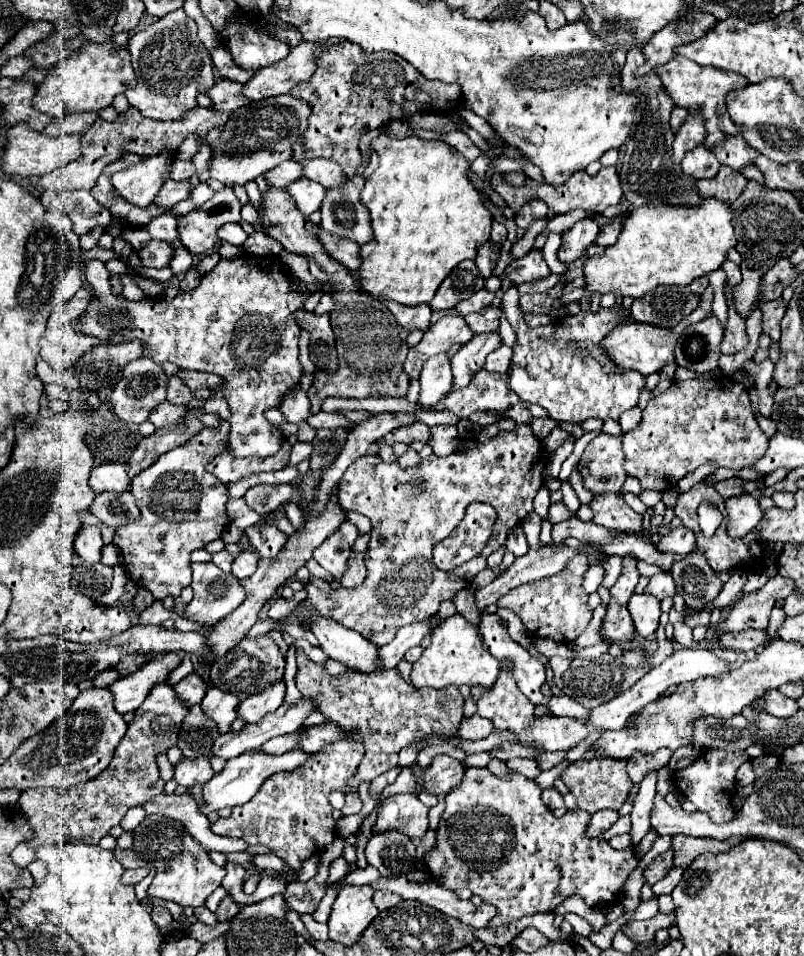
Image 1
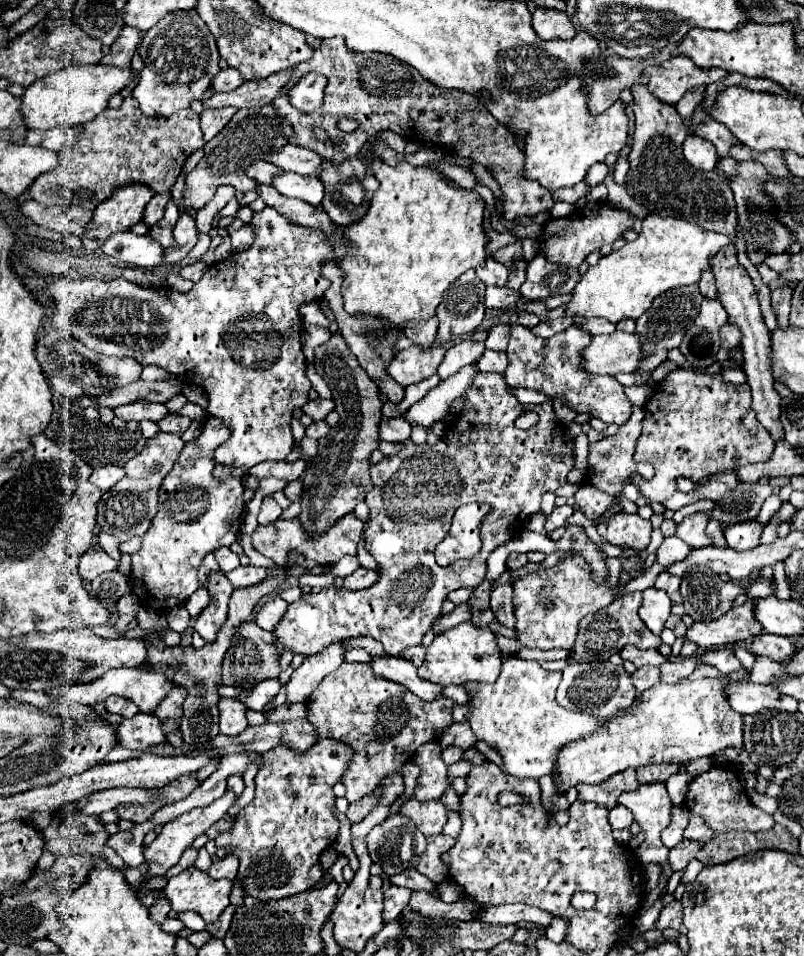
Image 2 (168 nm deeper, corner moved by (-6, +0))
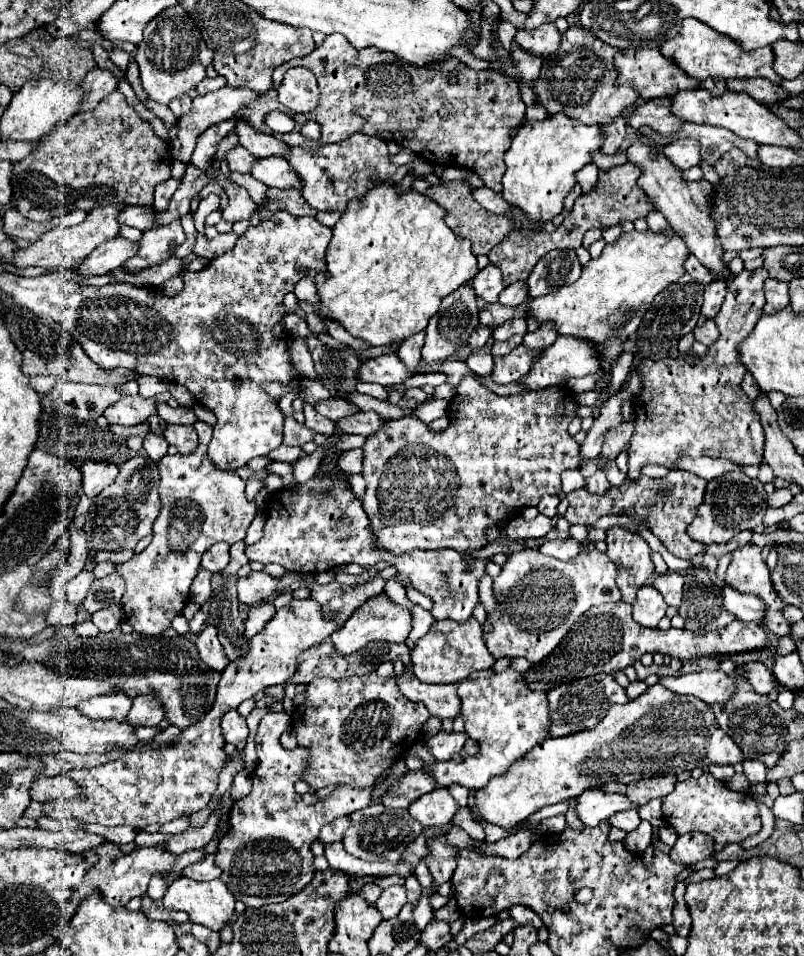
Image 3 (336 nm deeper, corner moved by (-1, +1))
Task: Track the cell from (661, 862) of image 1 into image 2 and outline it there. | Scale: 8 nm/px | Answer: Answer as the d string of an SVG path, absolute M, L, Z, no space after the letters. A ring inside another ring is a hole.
M687 839L687 841L681 841L677 847L671 849L669 853L669 865L673 871L681 871L689 865L691 859L697 857L697 851L701 851L703 843L699 841L693 841L693 839Z

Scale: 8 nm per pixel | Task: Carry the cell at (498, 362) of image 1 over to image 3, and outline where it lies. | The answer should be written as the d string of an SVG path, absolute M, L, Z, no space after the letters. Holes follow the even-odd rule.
M482 348L478 352L472 352L466 358L466 364L468 364L468 368L474 374L478 374L478 376L490 376L492 370L494 370L494 356L488 352L488 348Z

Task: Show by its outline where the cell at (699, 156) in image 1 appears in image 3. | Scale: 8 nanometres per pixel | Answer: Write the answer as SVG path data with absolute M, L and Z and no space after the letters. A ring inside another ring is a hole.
M680 138L676 142L670 142L664 146L664 154L682 170L688 170L692 166L698 166L700 162L700 142L690 138Z

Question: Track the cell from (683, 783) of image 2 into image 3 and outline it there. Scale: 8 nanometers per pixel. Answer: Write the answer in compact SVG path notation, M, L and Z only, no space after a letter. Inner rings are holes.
M660 798L650 800L648 804L640 806L638 814L640 814L642 820L648 820L648 822L650 822L652 826L656 826L656 828L664 824L664 818L662 818L662 800L660 800Z

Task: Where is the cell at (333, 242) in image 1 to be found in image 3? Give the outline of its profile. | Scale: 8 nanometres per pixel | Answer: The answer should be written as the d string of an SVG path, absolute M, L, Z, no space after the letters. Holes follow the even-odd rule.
M230 172L230 180L232 180L232 182L236 182L238 186L246 188L246 190L248 190L248 194L250 194L250 198L252 198L260 208L264 208L264 206L270 202L270 200L268 200L268 196L266 196L268 186L264 186L264 184L262 184L262 182L258 182L256 178L252 178L252 176L248 176L248 174Z

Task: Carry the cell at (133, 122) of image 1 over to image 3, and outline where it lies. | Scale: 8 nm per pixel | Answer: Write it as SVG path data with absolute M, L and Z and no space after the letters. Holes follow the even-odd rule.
M118 90L104 98L94 110L80 112L72 120L64 122L58 130L38 140L36 152L14 164L12 190L16 208L34 222L46 222L58 218L70 210L92 210L92 206L106 204L138 204L152 206L154 186L170 178L172 158L168 154L166 140L158 138L150 124L142 120Z

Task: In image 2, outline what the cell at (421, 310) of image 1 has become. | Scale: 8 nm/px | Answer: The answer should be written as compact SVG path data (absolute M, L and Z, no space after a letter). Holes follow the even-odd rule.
M431 317L429 321L421 323L409 323L409 327L405 327L405 335L419 347L431 347L435 343L435 333L437 333L437 317Z

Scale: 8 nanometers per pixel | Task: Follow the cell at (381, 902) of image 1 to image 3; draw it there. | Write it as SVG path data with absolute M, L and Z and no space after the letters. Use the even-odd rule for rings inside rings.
M390 886L386 890L382 890L376 908L382 914L384 920L396 918L396 914L400 912L400 908L406 904L406 888L404 886Z

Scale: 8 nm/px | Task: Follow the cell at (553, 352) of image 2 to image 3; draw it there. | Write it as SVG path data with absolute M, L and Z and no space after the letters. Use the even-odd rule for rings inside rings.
M524 344L516 346L510 354L506 356L496 356L494 358L494 372L492 372L492 380L496 384L512 384L512 382L520 382L524 376L528 376L532 364L542 356L542 350L530 350L528 356L528 348Z

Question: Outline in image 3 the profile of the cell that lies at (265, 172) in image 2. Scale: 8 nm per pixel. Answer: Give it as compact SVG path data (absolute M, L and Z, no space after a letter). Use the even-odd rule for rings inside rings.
M242 146L234 148L232 152L226 154L226 160L228 160L228 166L230 170L234 172L242 172L242 174L250 174L252 166L256 164L256 158L252 154L248 154Z

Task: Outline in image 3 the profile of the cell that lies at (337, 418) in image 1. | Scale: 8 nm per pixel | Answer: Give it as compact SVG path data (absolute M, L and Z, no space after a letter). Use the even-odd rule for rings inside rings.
M292 416L284 420L283 444L288 444L288 446L302 446L302 444L314 440L314 436L316 436L316 432L312 432L310 428L298 424Z

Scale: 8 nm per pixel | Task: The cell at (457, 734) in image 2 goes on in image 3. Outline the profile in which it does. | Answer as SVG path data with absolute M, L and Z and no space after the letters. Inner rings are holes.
M440 730L436 736L428 738L430 752L436 760L452 760L454 754L460 754L468 736L464 732L444 732Z

